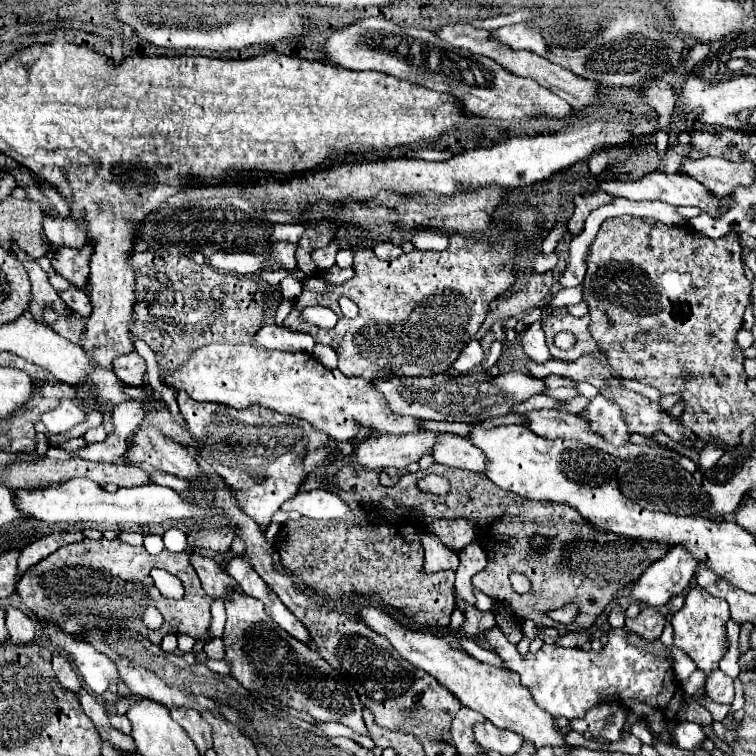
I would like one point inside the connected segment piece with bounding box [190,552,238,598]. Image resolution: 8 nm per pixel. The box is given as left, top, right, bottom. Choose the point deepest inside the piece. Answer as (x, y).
(215, 581)

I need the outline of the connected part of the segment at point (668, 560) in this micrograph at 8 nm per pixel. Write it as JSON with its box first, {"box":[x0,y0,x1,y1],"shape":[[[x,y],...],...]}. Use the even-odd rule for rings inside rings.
{"box":[632,544,698,608],"shape":[[[676,544],[676,548],[670,548],[664,558],[644,570],[632,588],[632,596],[654,608],[664,606],[672,596],[678,596],[688,588],[696,566],[698,560],[692,558],[688,548]]]}

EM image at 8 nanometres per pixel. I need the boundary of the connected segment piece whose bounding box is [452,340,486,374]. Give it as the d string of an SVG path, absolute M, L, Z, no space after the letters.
M472 340L470 344L466 344L464 348L462 348L462 352L460 352L460 356L458 356L458 360L452 364L452 368L456 370L456 372L470 372L470 370L474 370L474 366L478 366L480 362L484 362L486 360L486 354L484 354L484 350L482 350L482 346L478 344L478 340Z

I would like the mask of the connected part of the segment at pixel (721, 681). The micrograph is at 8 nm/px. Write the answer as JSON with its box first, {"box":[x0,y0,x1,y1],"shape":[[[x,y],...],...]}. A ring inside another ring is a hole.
{"box":[705,670,735,705],"shape":[[[716,670],[712,678],[705,683],[705,690],[708,698],[718,704],[731,705],[735,696],[735,687],[730,676],[724,676],[722,670]]]}

